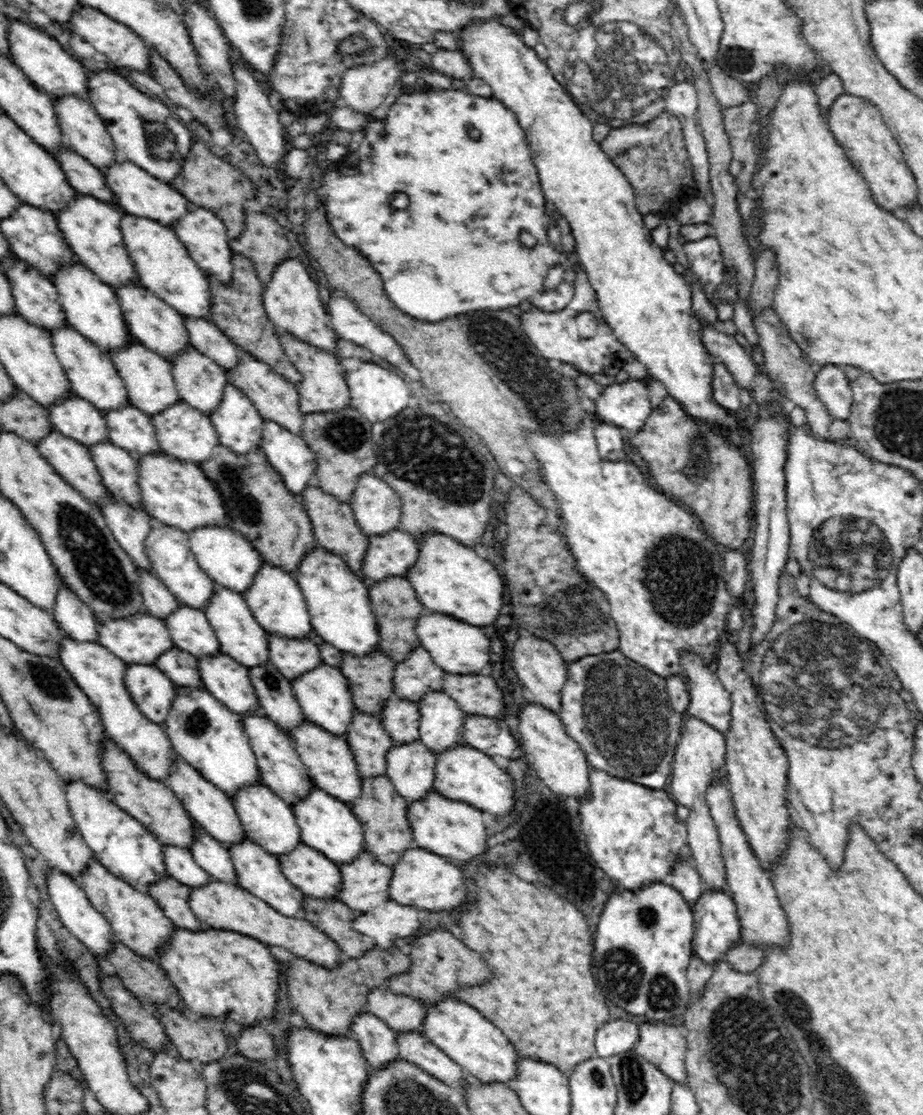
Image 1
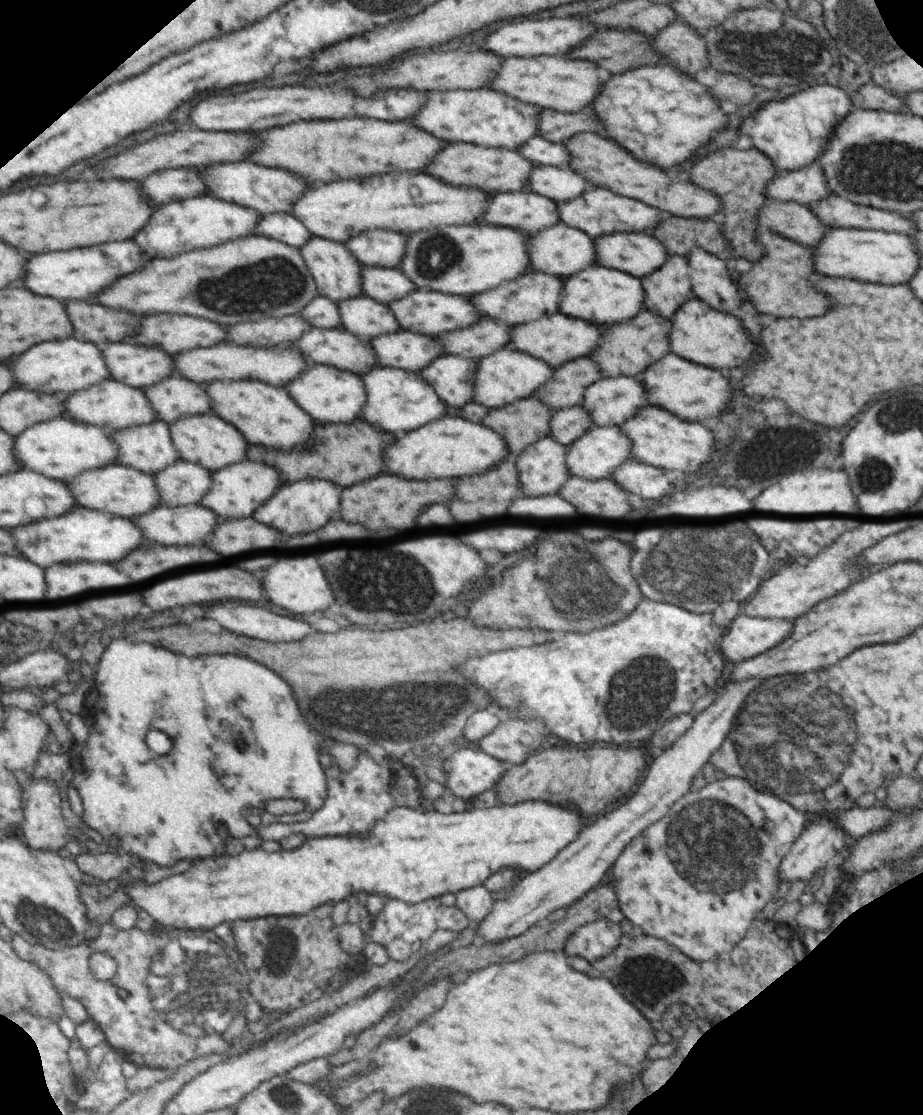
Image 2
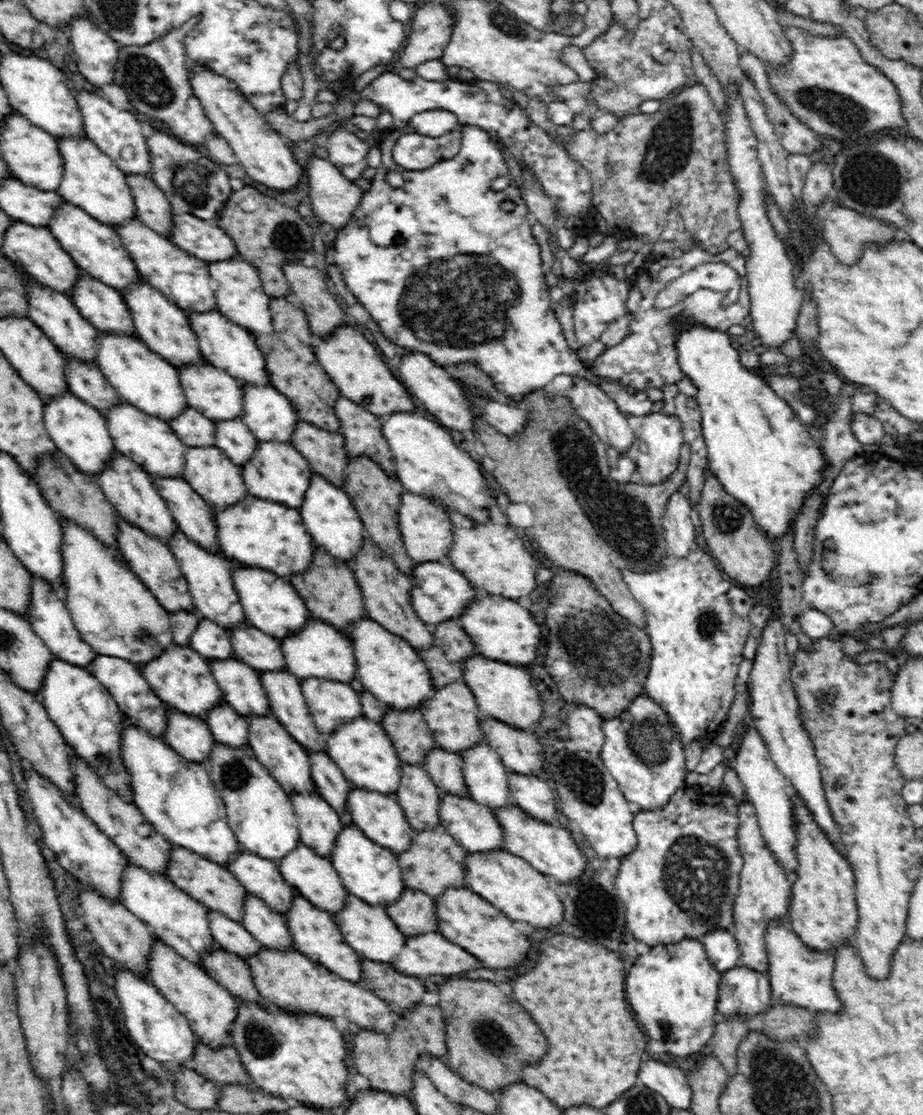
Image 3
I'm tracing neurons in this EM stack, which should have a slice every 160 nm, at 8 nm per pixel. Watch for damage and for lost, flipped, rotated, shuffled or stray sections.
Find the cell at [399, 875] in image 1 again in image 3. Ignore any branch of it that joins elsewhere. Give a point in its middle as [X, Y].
[465, 919]

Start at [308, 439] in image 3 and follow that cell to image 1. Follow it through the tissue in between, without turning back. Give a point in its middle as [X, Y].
[275, 399]

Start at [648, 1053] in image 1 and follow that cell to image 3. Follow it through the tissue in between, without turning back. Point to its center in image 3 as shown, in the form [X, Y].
[707, 1081]

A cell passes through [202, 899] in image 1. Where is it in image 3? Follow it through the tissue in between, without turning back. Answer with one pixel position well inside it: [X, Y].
[285, 978]

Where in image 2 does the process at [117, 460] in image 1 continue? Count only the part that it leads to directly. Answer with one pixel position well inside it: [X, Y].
[279, 366]

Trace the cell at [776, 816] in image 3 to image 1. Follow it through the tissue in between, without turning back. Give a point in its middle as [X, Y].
[709, 702]

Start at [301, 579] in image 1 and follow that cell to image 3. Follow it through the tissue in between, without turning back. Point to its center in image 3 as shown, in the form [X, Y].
[392, 671]

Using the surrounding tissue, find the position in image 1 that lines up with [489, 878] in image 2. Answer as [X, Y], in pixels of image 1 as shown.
[728, 366]

